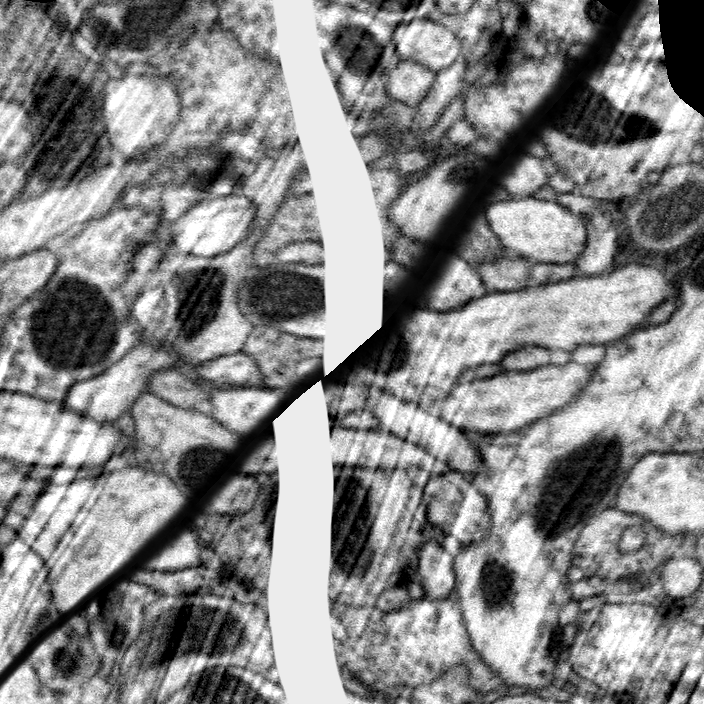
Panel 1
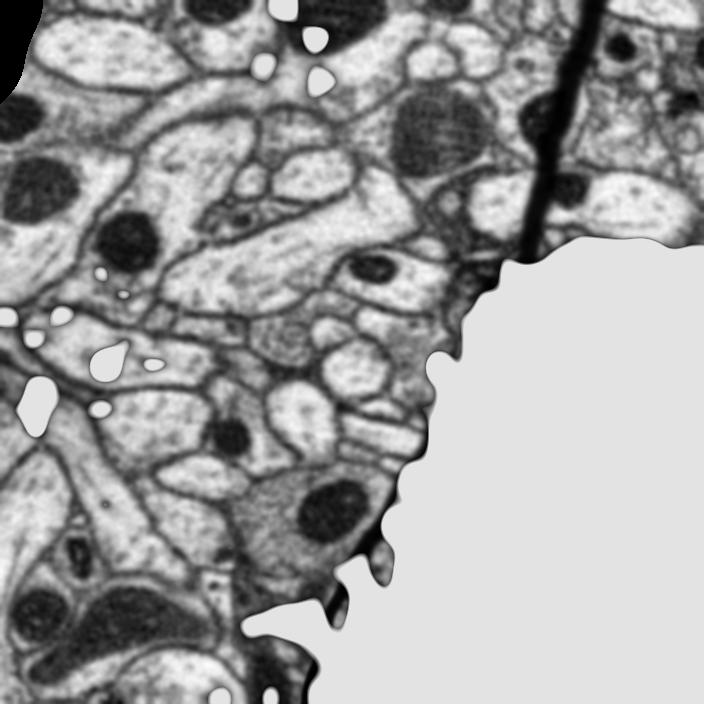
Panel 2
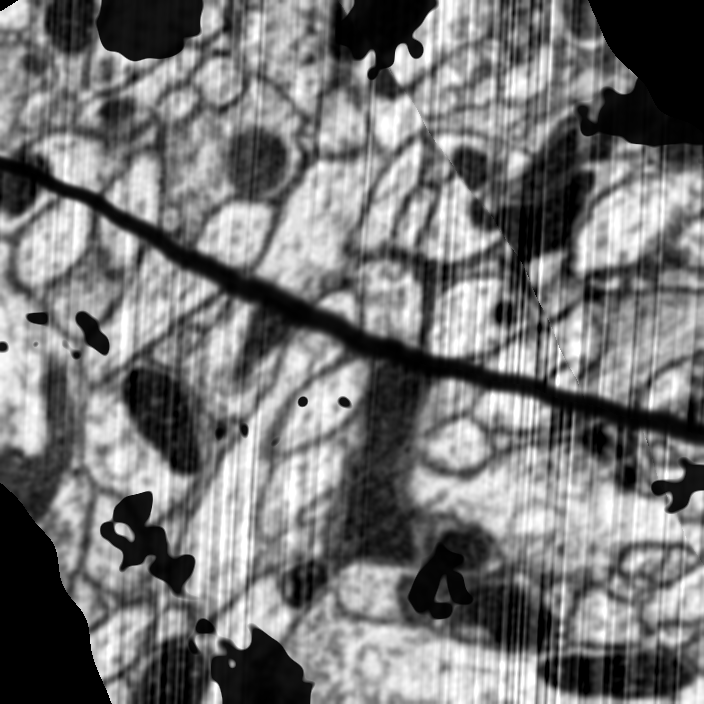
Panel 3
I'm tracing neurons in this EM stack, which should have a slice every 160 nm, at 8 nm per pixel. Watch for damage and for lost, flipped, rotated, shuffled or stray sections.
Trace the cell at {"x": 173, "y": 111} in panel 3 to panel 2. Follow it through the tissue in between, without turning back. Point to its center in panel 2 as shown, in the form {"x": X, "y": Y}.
{"x": 432, "y": 60}

